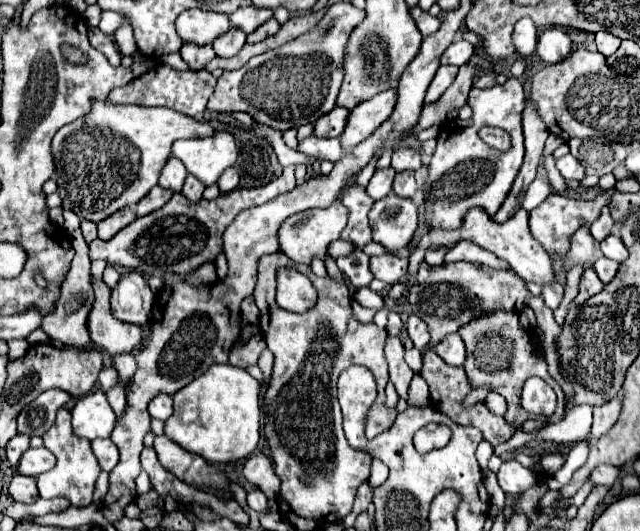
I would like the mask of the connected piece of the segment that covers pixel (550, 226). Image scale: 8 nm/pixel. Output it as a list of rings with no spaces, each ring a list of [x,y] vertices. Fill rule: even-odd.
[[[551,186],[551,194],[535,208],[529,212],[529,230],[533,234],[533,238],[545,248],[545,252],[553,258],[553,268],[555,268],[555,276],[563,287],[566,285],[566,272],[563,270],[563,258],[569,250],[569,244],[571,244],[571,236],[573,232],[587,220],[589,224],[599,216],[601,208],[609,204],[611,194],[615,192],[615,189],[611,189],[603,194],[599,194],[594,200],[584,201],[575,200],[575,198],[567,198],[567,196],[561,196],[553,190]]]

